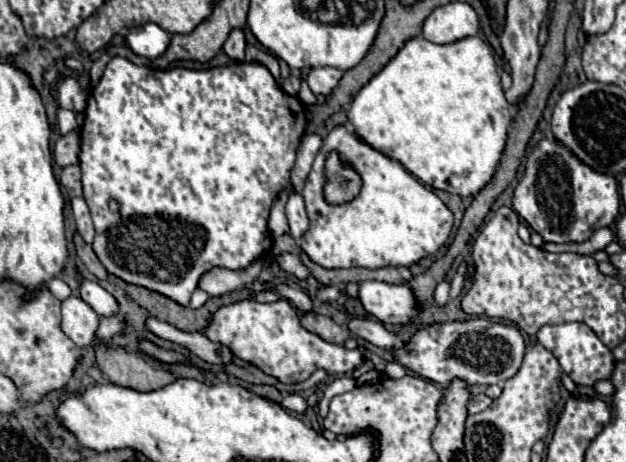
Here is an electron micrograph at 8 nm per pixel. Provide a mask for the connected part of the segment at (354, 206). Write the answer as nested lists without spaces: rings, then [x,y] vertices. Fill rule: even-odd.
[[[335,126],[327,134],[305,180],[303,198],[311,226],[299,246],[323,268],[411,266],[435,254],[447,242],[453,226],[451,210],[433,190],[417,182],[399,162],[361,142],[351,126]],[[331,150],[339,150],[341,158],[351,162],[363,178],[361,194],[345,206],[329,206],[323,200],[323,162]]]

